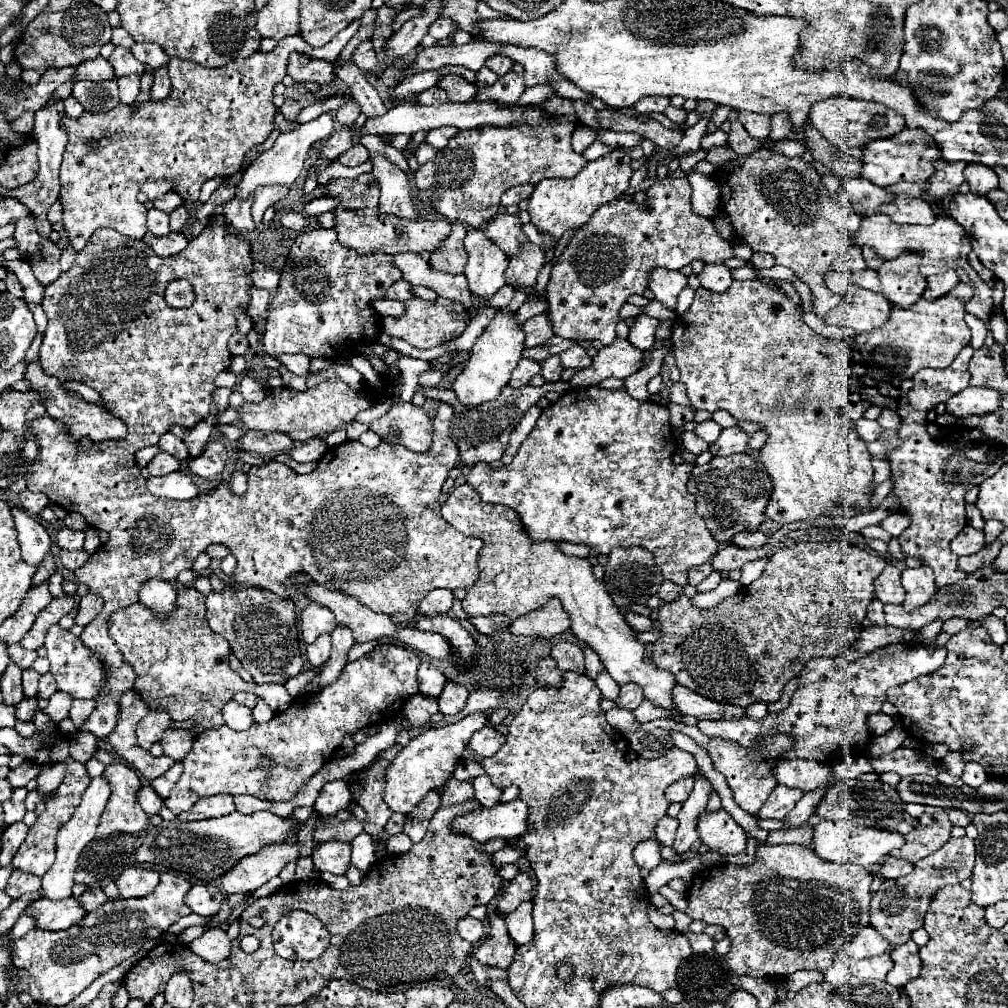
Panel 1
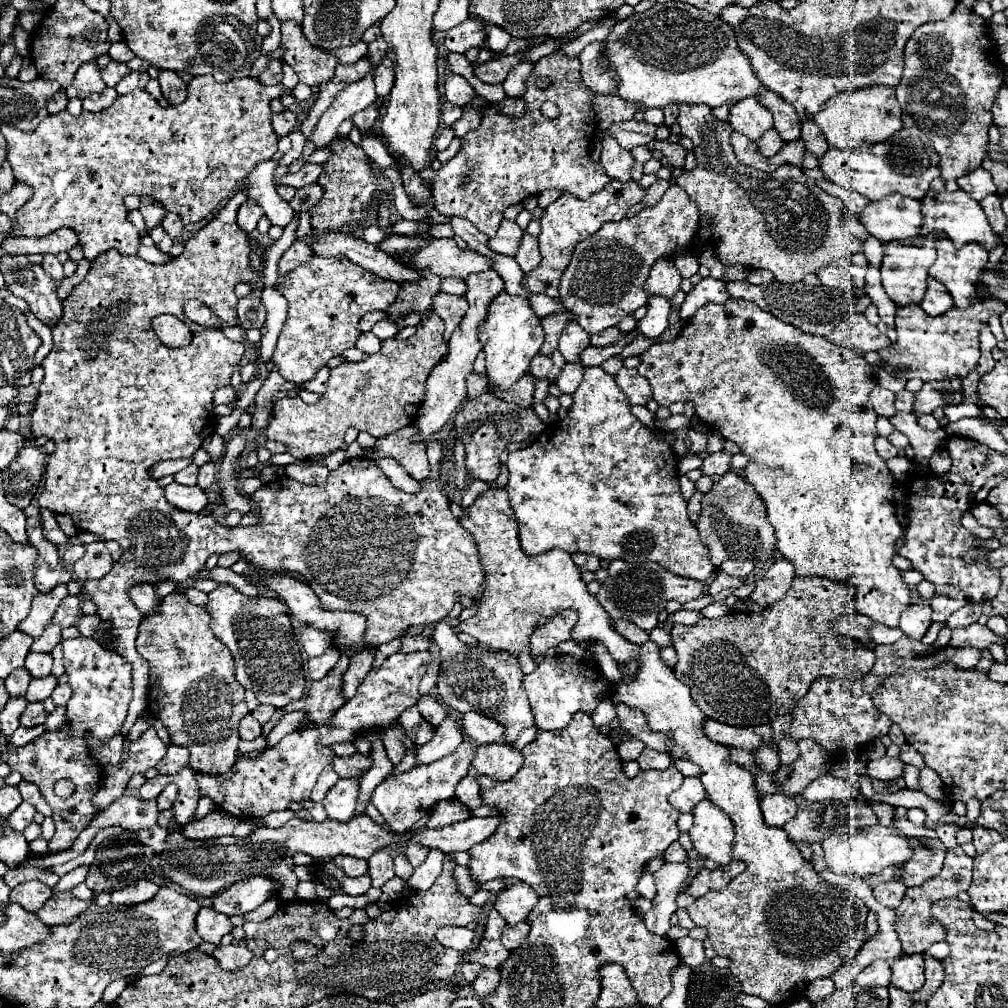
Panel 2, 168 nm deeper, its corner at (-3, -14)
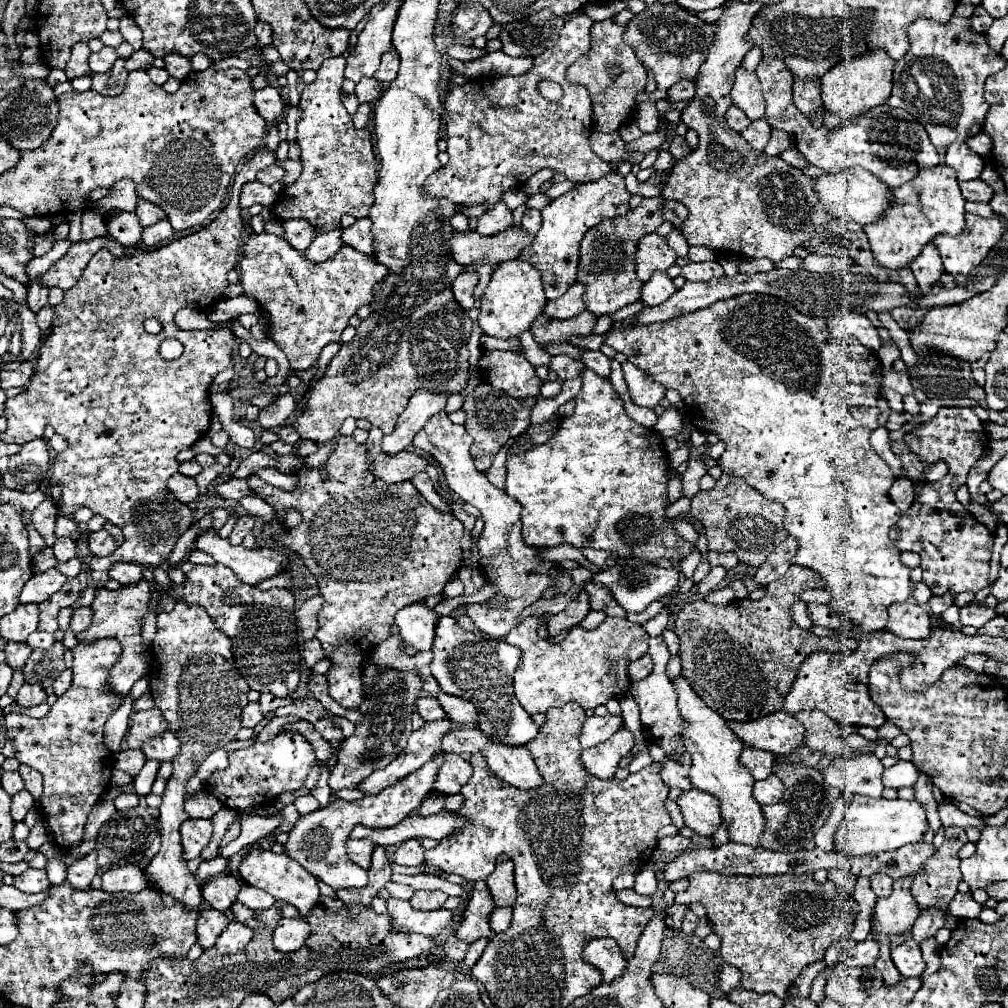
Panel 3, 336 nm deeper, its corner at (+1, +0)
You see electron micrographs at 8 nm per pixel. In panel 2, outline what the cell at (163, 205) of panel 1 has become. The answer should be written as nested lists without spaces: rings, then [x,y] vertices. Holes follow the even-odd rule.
[[[141,196],[139,200],[141,200],[139,210],[141,210],[143,218],[145,218],[145,230],[151,232],[151,230],[161,222],[165,210],[163,210],[163,206],[161,206],[159,202],[155,202],[155,200],[149,198],[149,196]]]

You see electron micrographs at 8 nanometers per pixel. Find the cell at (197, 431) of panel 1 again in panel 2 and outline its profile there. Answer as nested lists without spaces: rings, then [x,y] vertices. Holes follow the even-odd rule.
[[[209,462],[209,464],[203,464],[201,468],[199,468],[199,482],[197,482],[197,486],[201,488],[201,490],[207,490],[207,488],[211,488],[211,484],[217,480],[217,464],[215,462]]]

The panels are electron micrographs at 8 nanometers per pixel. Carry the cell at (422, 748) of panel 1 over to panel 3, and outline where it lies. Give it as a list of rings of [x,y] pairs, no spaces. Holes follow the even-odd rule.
[[[437,752],[427,764],[423,764],[413,774],[401,778],[399,782],[387,786],[377,796],[367,794],[363,800],[357,802],[345,802],[345,800],[333,800],[329,806],[319,808],[311,814],[305,814],[297,820],[295,828],[289,832],[289,842],[285,844],[285,852],[297,860],[305,870],[309,870],[313,876],[321,878],[325,884],[329,884],[333,890],[337,888],[359,888],[367,882],[367,870],[353,864],[345,852],[345,840],[349,838],[355,824],[365,826],[391,826],[409,814],[417,812],[421,800],[433,790],[433,782],[439,774],[439,768],[445,762],[445,752]]]

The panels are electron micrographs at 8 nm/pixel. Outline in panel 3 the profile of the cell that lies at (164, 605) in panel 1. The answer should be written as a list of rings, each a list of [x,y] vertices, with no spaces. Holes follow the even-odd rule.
[[[117,564],[109,570],[109,578],[117,580],[123,586],[137,584],[143,578],[143,566],[139,566],[139,564]]]

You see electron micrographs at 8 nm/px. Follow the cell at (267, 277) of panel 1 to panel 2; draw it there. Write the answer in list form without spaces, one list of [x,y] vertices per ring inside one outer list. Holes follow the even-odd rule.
[[[295,242],[279,260],[279,274],[287,274],[289,270],[301,265],[309,265],[311,261],[311,248],[305,242]]]

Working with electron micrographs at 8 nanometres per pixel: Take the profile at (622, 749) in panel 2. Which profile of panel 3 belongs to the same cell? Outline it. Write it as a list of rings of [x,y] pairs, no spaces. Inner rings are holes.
[[[621,728],[603,744],[583,750],[581,760],[583,760],[585,768],[591,774],[595,774],[597,778],[611,778],[615,774],[621,758],[631,750],[631,746],[633,746],[631,732]]]

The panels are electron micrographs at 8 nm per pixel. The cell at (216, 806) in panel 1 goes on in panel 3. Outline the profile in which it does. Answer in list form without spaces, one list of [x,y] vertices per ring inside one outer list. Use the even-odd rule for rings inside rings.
[[[189,818],[181,824],[181,842],[185,860],[197,858],[207,846],[213,834],[213,822],[209,818]]]

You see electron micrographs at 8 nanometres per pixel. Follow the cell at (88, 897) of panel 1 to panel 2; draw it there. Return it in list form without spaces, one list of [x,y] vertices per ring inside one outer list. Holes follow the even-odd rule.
[[[59,892],[59,894],[51,896],[43,908],[37,910],[37,916],[39,916],[39,918],[43,920],[43,924],[47,924],[47,926],[67,924],[67,922],[71,922],[73,918],[81,916],[81,914],[87,910],[89,904],[91,904],[91,902],[77,900],[71,892]]]

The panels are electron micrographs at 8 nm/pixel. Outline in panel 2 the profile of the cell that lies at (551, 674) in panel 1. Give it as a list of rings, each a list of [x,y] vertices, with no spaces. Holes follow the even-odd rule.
[[[555,654],[553,658],[541,660],[535,672],[523,676],[523,688],[535,716],[535,726],[539,730],[559,730],[569,724],[575,712],[585,712],[591,716],[599,702],[613,696],[617,686],[603,676],[599,666],[579,660],[571,654]]]

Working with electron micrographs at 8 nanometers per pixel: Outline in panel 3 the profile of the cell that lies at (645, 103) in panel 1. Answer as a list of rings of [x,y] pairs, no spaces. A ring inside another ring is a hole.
[[[679,82],[675,86],[671,86],[667,90],[667,102],[675,104],[675,102],[685,102],[687,98],[691,98],[695,94],[695,88],[693,88],[695,82]]]

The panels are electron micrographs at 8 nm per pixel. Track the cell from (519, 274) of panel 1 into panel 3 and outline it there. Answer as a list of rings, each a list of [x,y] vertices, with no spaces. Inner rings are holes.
[[[527,210],[523,214],[523,220],[521,220],[521,228],[525,230],[525,234],[535,236],[539,226],[541,226],[541,212],[539,210]]]

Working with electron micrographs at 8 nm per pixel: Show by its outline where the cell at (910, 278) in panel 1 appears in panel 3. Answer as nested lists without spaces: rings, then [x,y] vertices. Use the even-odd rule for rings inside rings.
[[[939,164],[933,168],[921,168],[913,180],[905,182],[899,188],[893,188],[893,192],[897,194],[897,206],[889,210],[891,214],[885,214],[881,222],[863,228],[875,260],[881,266],[889,270],[907,268],[911,260],[921,254],[925,244],[931,242],[933,236],[939,232],[953,232],[957,236],[965,228],[965,198],[959,188],[957,174],[953,174],[949,166]]]

